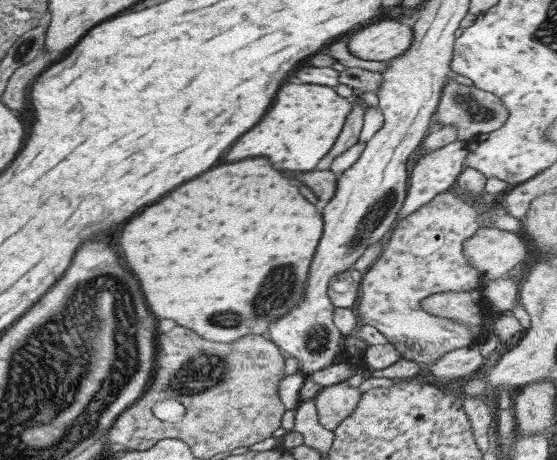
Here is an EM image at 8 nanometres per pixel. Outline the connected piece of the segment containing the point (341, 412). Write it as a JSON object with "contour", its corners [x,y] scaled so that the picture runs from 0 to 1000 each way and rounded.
{"contour":[[[623,826],[580,841],[564,863],[571,917],[589,935],[601,935],[634,896],[648,857],[645,843],[627,839]]]}

